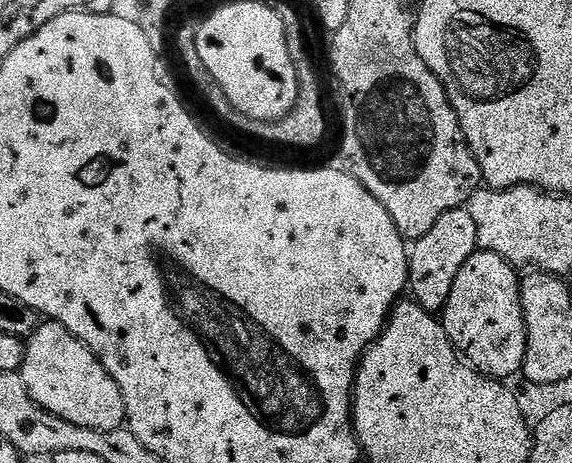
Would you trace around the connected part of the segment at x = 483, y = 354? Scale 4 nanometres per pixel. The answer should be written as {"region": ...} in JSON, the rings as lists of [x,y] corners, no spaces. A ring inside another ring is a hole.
{"region":[[[477,249],[469,261],[461,265],[461,273],[457,273],[457,281],[453,281],[453,293],[449,293],[449,301],[441,312],[443,328],[456,351],[476,371],[490,379],[507,381],[510,375],[518,376],[523,370],[523,358],[527,352],[527,326],[521,309],[520,282],[520,272],[509,261],[503,260],[497,253]]]}

